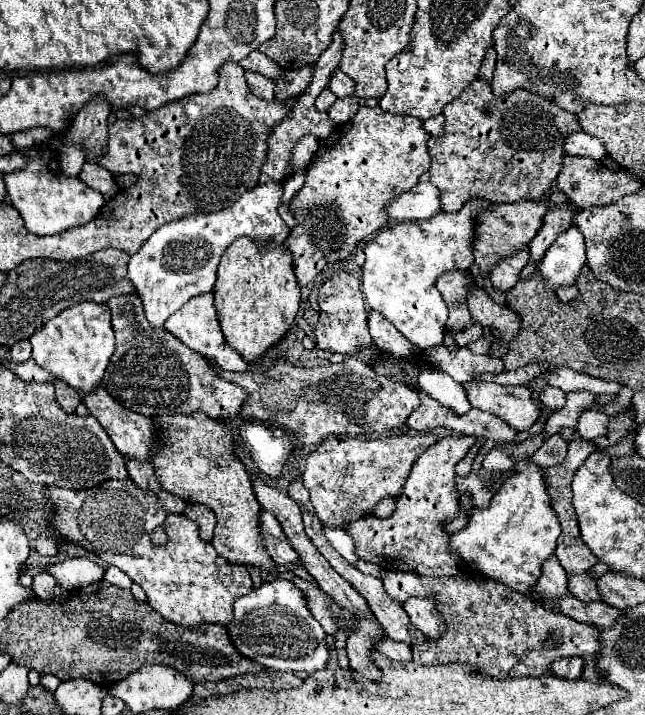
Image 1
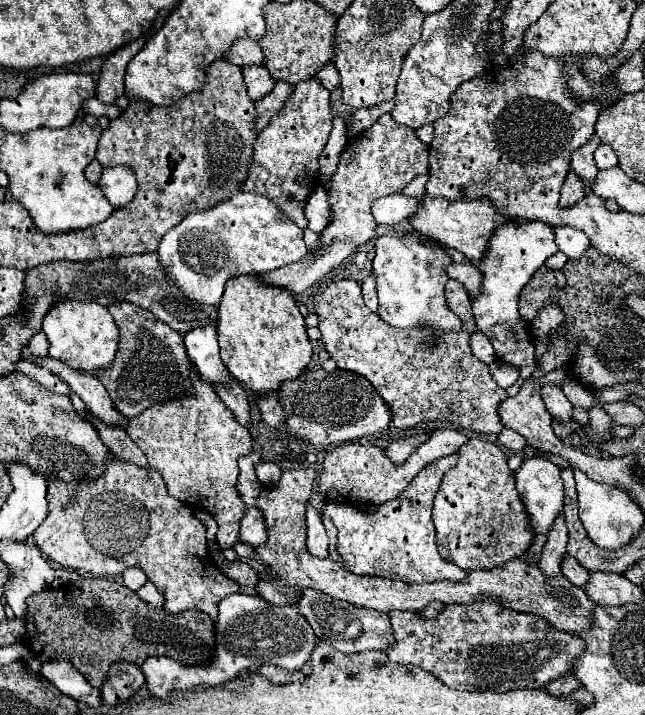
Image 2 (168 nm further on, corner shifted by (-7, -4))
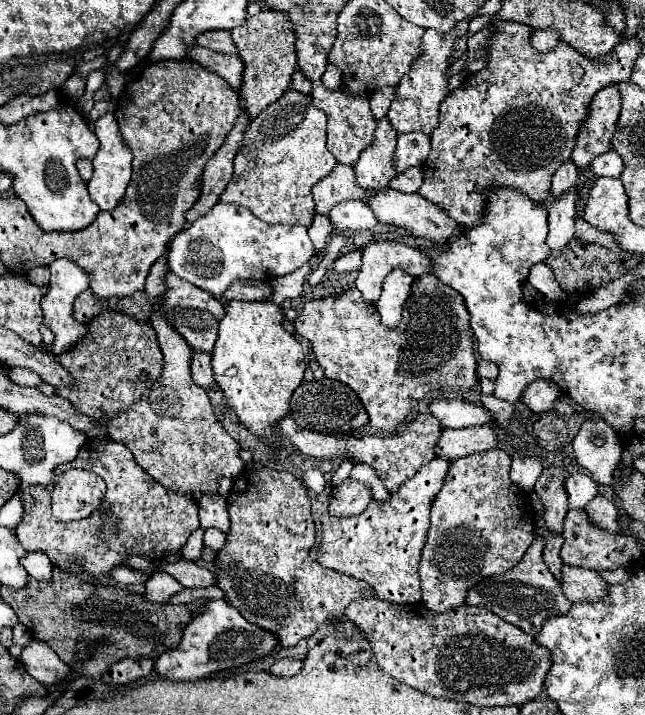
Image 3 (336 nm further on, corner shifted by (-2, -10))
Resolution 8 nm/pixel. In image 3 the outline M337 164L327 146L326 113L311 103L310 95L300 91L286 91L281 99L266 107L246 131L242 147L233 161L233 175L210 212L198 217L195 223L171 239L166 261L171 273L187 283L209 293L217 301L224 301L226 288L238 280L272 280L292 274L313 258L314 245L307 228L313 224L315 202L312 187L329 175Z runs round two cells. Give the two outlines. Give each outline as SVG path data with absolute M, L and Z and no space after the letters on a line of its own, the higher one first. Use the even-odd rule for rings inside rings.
M290 88L251 120L233 161L233 175L219 202L249 207L265 223L308 228L317 213L312 187L336 164L327 146L326 113L311 103L310 95Z
M216 203L210 212L171 239L166 261L171 273L224 301L226 288L238 280L272 280L292 274L313 258L314 245L303 225L272 225L256 217L249 207Z

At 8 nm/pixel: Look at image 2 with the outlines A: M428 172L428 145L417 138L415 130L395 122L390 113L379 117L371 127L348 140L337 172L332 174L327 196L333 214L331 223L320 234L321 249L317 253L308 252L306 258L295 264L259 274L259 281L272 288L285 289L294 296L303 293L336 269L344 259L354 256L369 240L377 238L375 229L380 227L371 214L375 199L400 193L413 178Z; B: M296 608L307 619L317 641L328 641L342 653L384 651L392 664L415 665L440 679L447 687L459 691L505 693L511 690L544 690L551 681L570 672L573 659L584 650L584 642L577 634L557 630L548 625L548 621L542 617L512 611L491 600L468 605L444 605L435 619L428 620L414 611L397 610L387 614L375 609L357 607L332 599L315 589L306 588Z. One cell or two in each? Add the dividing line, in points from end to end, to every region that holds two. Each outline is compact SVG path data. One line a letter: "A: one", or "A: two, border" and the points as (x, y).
A: one
B: two, border (388, 614), (393, 640), (384, 652)

